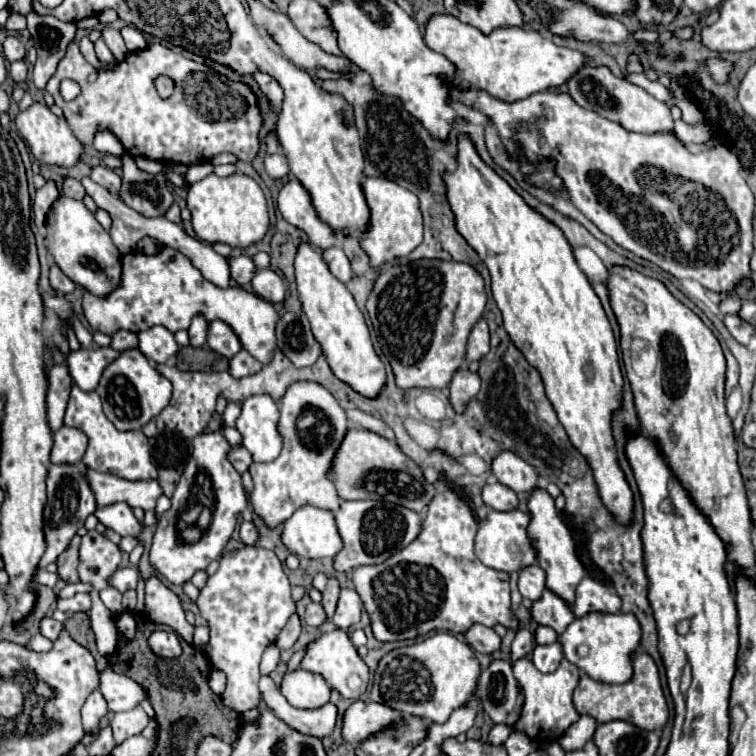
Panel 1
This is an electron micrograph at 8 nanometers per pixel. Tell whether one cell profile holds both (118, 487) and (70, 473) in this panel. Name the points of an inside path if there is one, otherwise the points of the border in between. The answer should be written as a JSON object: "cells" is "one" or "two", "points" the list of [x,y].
{"cells":"two","points":[[85,467],[84,474],[87,476],[88,484],[92,489],[93,495],[95,496],[97,509]]}

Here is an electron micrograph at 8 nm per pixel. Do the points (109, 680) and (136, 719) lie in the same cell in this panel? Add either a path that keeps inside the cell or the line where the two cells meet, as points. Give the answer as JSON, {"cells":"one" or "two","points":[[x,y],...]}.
{"cells":"two","points":[[113,713],[131,710],[132,708],[135,708],[136,706],[140,705]]}

